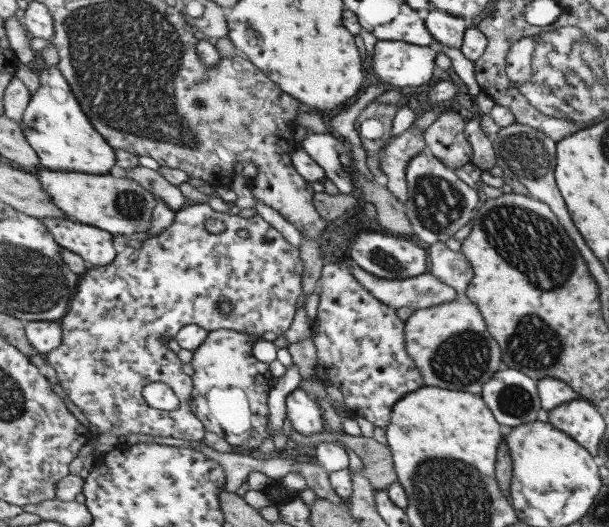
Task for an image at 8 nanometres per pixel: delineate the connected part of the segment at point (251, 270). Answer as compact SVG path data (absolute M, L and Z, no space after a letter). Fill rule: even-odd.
M207 202L194 203L179 210L172 221L170 227L162 231L160 235L146 238L139 248L132 246L125 246L118 250L118 256L114 262L106 266L90 267L90 269L82 276L79 284L78 295L71 300L71 308L68 310L67 315L60 321L63 325L63 343L56 348L55 351L49 352L45 356L45 360L50 366L56 370L57 377L59 378L60 386L64 392L69 396L71 402L80 409L81 413L89 420L89 422L99 429L102 434L113 432L117 437L126 436L126 434L149 434L150 436L158 437L172 437L175 439L182 439L184 441L202 441L204 438L204 424L200 422L200 418L192 412L192 392L194 392L194 384L192 376L184 374L182 366L184 363L178 356L176 351L168 347L168 341L176 337L176 334L182 330L183 326L188 324L198 324L206 330L218 331L221 329L230 329L238 332L252 333L253 335L261 335L264 332L275 332L279 335L284 335L290 330L294 316L296 316L296 304L298 298L302 296L302 278L304 278L305 262L300 258L300 250L296 245L288 242L286 237L274 228L265 218L259 214L254 214L249 218L242 218L242 216L227 214L225 212L216 212L211 208ZM208 218L217 218L224 222L225 230L211 234L204 228L204 222ZM240 232L248 232L248 237L240 236ZM151 382L165 383L176 395L179 400L179 407L172 412L166 410L156 410L146 405L146 400L142 396L144 386L148 386Z

